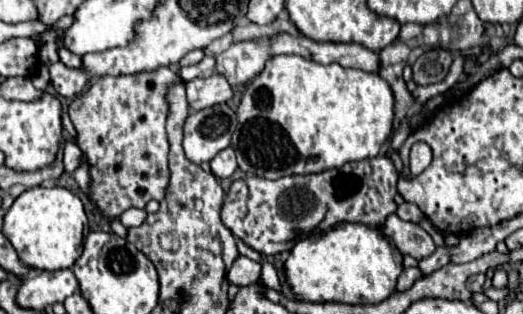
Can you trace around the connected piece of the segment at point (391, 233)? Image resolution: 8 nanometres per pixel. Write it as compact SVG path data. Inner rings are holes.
M395 213L387 217L381 231L387 239L393 239L393 245L403 255L423 259L435 251L435 243L425 229L421 229L417 223L409 223L409 221L399 219Z

